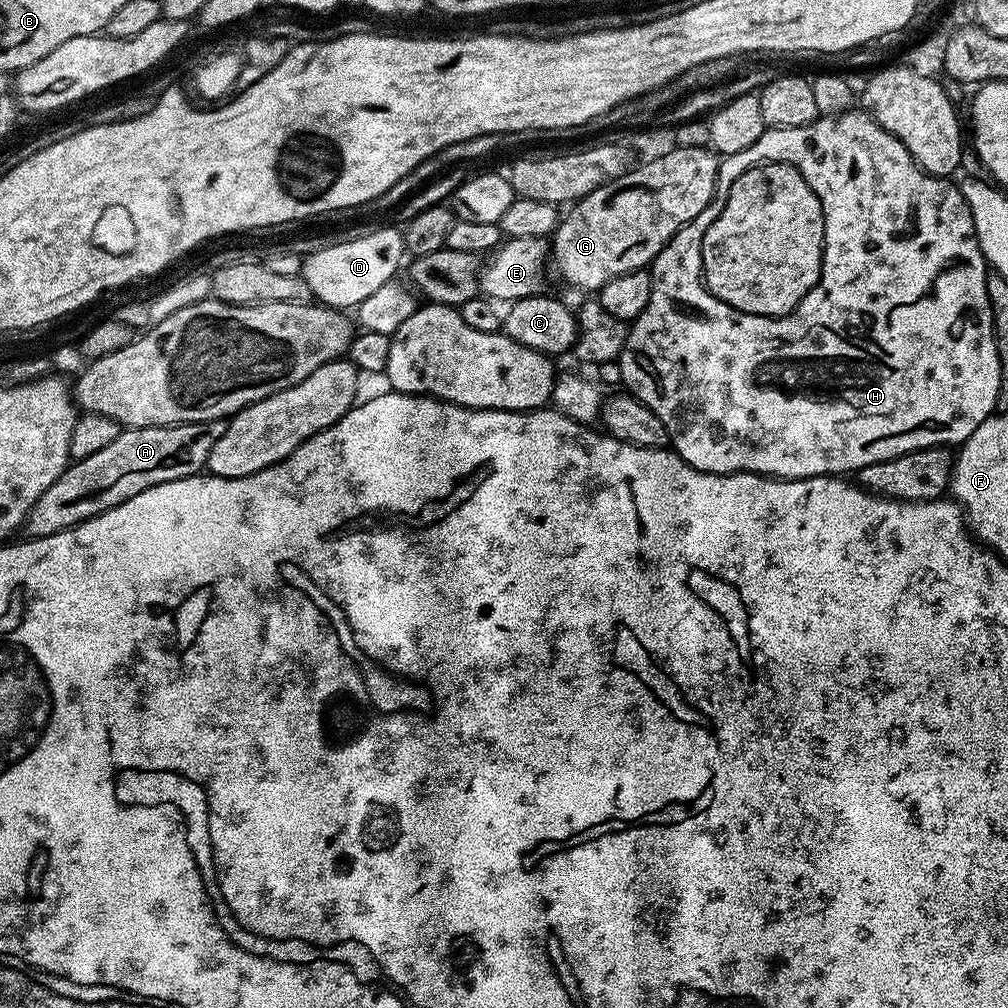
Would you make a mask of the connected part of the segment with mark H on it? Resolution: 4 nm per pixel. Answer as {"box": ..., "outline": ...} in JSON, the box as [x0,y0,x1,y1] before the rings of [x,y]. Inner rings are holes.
{"box":[618,110,1000,480],"outline":[[[849,110],[836,116],[819,115],[806,126],[765,127],[758,142],[746,146],[746,150],[738,150],[738,154],[721,159],[716,175],[715,198],[704,207],[702,214],[698,214],[698,218],[682,225],[672,235],[667,246],[652,259],[650,302],[646,302],[646,310],[642,310],[640,317],[631,321],[618,361],[620,376],[628,387],[625,389],[647,408],[654,410],[658,418],[662,418],[662,426],[666,426],[671,447],[688,465],[714,474],[757,472],[760,476],[779,476],[782,480],[855,474],[874,462],[893,460],[914,450],[959,446],[970,438],[970,434],[974,434],[974,430],[978,430],[987,416],[996,412],[1000,359],[996,349],[996,330],[992,327],[992,303],[988,297],[990,269],[976,237],[970,206],[960,192],[959,183],[952,182],[943,176],[931,176],[923,172],[914,162],[910,150],[906,150],[906,146],[902,146],[894,134],[887,132],[873,116],[863,110]],[[768,162],[789,163],[796,167],[821,200],[825,218],[820,280],[801,298],[800,304],[791,313],[778,317],[743,313],[720,301],[705,287],[700,263],[703,235],[723,210],[728,188],[740,174]]]}

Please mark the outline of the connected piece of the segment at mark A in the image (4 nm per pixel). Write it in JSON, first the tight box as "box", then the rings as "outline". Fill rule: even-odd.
{"box":[22,419,228,540],"outline":[[[222,419],[189,424],[159,424],[149,428],[125,427],[118,434],[118,438],[114,438],[110,446],[102,446],[98,454],[90,454],[86,458],[69,463],[63,474],[54,482],[54,486],[49,486],[42,494],[42,498],[38,498],[38,502],[34,502],[34,506],[28,511],[22,525],[23,535],[29,540],[37,540],[50,534],[58,534],[62,530],[73,528],[90,518],[109,512],[114,506],[134,498],[134,494],[150,490],[150,486],[203,473],[210,458],[210,450],[214,450],[218,438],[226,434],[227,425],[228,420]]]}

